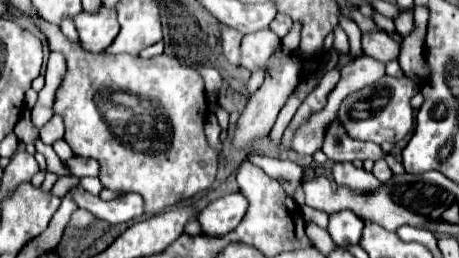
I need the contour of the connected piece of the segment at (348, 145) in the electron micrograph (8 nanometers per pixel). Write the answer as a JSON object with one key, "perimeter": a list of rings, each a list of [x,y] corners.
{"perimeter":[[[334,121],[328,129],[326,129],[326,139],[324,139],[324,145],[322,145],[322,151],[326,153],[328,159],[332,161],[366,161],[366,159],[372,159],[372,161],[380,161],[386,157],[386,153],[382,151],[380,145],[374,145],[374,143],[364,143],[364,141],[356,141],[352,139],[344,127]]]}

